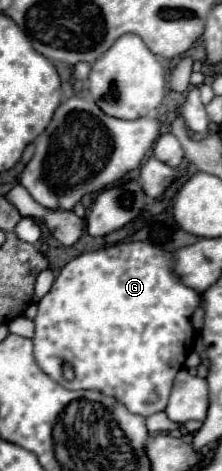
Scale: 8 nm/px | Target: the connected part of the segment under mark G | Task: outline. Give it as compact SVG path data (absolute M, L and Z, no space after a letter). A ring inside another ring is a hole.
M119 242L73 258L37 304L33 344L39 368L67 390L99 390L117 398L133 414L147 418L165 410L173 380L193 346L191 316L201 300L195 290L175 278L171 268L171 252L147 242ZM65 364L73 368L73 380L63 378Z

